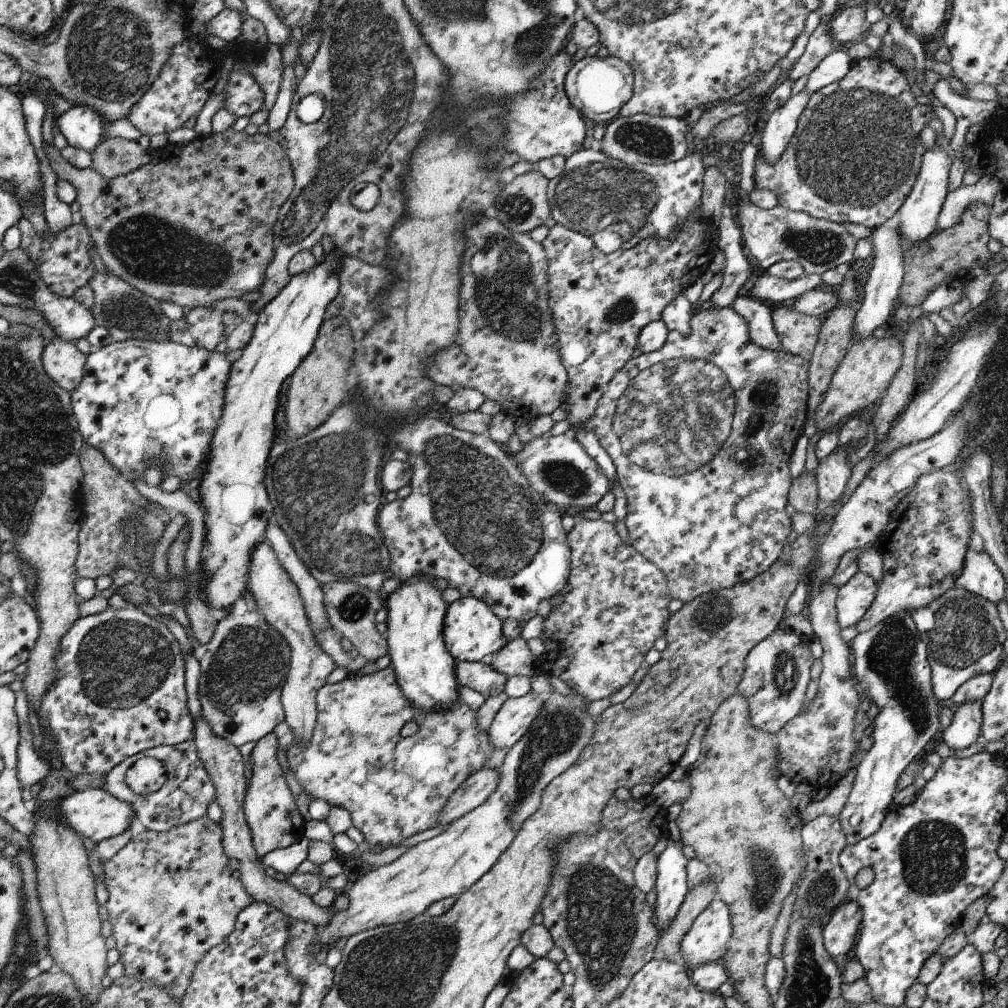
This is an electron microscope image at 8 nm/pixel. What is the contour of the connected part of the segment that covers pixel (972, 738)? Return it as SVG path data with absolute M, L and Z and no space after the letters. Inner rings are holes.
M982 701L964 702L960 706L952 706L952 722L944 728L939 739L943 740L952 750L964 750L980 741L982 724Z

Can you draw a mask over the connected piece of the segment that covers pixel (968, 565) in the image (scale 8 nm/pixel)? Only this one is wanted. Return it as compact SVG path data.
M969 546L957 584L996 605L1006 596L1004 575L992 562L990 555L984 550L972 550Z

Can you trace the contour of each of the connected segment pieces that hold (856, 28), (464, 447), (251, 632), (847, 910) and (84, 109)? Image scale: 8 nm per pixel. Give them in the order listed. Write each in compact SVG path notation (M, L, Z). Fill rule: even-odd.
M850 2L848 7L840 10L837 16L829 20L830 36L836 46L841 47L848 42L858 42L866 32L870 25L866 20L866 9L864 4L858 2Z
M421 415L416 419L402 421L398 428L391 426L390 440L398 446L398 449L405 449L408 454L407 461L412 466L411 492L408 497L403 499L395 499L388 504L383 505L378 512L378 528L380 529L384 544L390 553L389 570L390 576L398 581L406 582L410 578L442 578L446 580L452 588L459 590L462 597L474 597L482 600L488 606L492 607L492 612L503 621L508 618L514 618L520 626L524 625L538 614L538 606L542 600L548 600L555 594L558 594L570 576L570 546L566 542L567 533L562 527L562 518L560 511L551 503L542 499L541 495L534 490L534 487L528 481L528 478L522 474L522 470L512 457L504 453L504 450L498 446L488 434L474 434L438 420L432 416Z
M243 611L226 616L217 622L208 644L193 648L202 671L198 686L201 717L216 736L228 740L234 748L260 741L285 720L281 693L289 676L291 648L258 614Z
M854 900L838 907L823 927L826 952L834 958L844 958L856 944L862 922L862 908Z
M72 105L63 114L55 117L55 126L68 144L92 153L102 142L107 124L101 114L88 105Z

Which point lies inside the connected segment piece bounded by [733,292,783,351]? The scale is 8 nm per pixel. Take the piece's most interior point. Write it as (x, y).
(759, 317)

